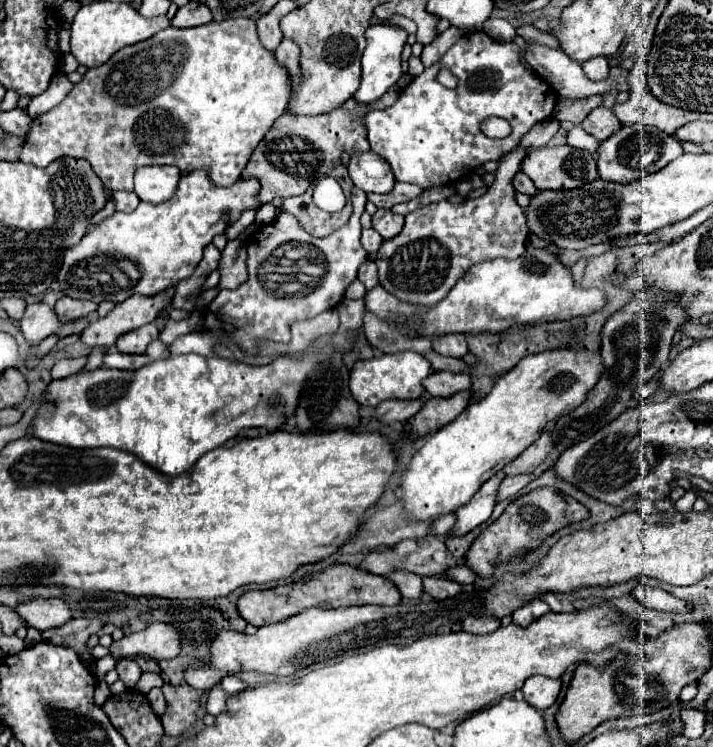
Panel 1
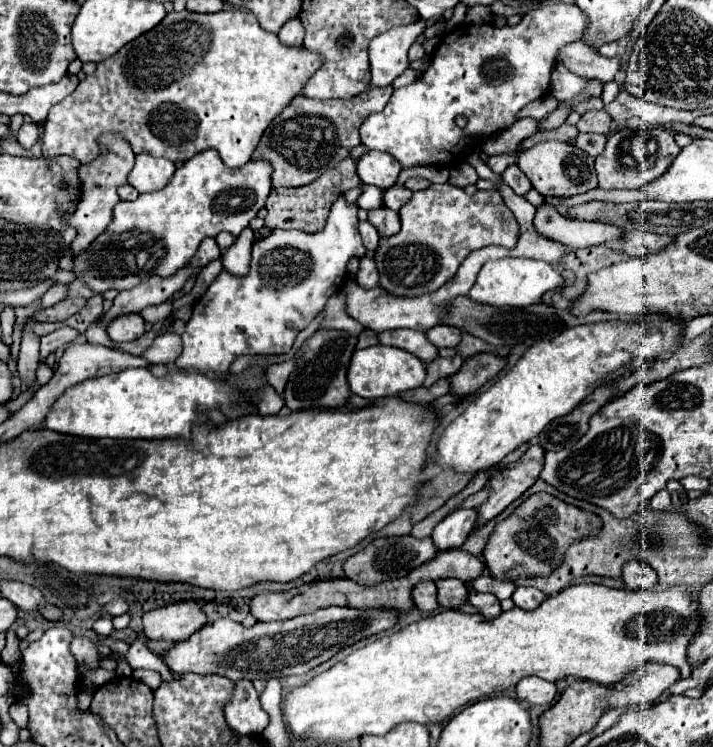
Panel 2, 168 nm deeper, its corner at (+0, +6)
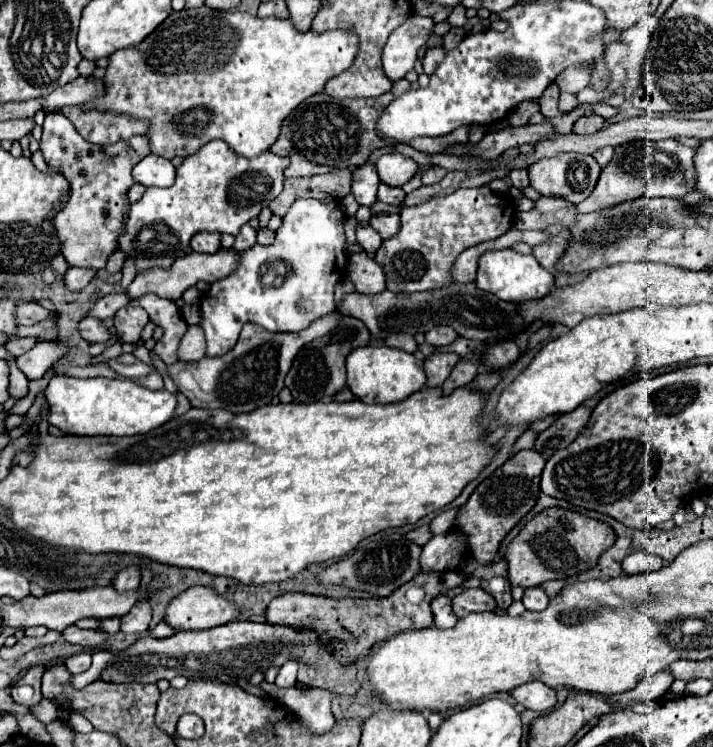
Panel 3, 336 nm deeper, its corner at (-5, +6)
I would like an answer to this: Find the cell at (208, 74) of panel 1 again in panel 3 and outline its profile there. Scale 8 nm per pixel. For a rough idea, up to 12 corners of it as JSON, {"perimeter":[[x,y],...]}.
{"perimeter":[[208,6],[114,52],[86,106],[152,154],[254,158],[356,32]]}

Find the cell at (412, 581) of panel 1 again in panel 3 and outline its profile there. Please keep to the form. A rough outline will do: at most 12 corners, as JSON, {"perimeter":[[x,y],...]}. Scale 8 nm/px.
{"perimeter":[[448,596],[432,600],[434,626],[452,628],[458,616]]}

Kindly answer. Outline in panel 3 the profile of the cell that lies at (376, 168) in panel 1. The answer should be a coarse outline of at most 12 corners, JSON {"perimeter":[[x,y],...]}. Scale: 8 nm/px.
{"perimeter":[[394,152],[376,162],[384,184],[404,186],[420,166]]}

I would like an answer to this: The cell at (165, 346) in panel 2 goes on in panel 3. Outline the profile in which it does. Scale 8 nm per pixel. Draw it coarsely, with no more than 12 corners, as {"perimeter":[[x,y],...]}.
{"perimeter":[[190,326],[180,342],[178,356],[196,362],[206,356],[204,330]]}

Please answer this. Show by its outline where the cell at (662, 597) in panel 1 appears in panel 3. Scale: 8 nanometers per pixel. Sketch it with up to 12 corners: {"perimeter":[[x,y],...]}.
{"perimeter":[[644,550],[622,560],[626,574],[654,572],[662,568],[660,556]]}

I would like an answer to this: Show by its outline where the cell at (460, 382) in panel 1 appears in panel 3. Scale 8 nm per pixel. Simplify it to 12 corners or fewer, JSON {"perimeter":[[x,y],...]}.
{"perimeter":[[432,354],[424,360],[428,388],[442,386],[458,354]]}

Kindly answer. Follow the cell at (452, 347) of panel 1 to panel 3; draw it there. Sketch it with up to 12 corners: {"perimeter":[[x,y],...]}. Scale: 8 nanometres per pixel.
{"perimeter":[[436,326],[426,332],[426,342],[446,346],[456,340],[454,328]]}

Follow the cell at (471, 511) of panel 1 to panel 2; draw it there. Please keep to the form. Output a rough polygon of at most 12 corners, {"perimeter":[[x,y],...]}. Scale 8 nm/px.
{"perimeter":[[459,508],[431,534],[439,550],[459,548],[477,524],[477,508]]}

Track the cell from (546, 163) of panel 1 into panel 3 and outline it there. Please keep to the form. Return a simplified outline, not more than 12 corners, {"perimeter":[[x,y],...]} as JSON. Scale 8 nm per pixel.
{"perimeter":[[558,154],[528,168],[542,196],[582,202],[600,166],[592,156]]}

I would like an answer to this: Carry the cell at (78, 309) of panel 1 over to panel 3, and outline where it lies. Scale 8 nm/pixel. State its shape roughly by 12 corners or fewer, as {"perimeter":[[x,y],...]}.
{"perimeter":[[40,304],[16,306],[16,324],[32,326],[50,312]]}

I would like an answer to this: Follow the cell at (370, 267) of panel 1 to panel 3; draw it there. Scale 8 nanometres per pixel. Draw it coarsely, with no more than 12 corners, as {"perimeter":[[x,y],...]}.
{"perimeter":[[366,252],[348,256],[346,274],[360,294],[386,290],[382,268]]}

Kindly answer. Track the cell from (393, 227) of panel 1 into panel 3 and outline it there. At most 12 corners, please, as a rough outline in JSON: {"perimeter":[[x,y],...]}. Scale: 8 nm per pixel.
{"perimeter":[[398,214],[370,218],[370,226],[386,240],[400,230]]}

